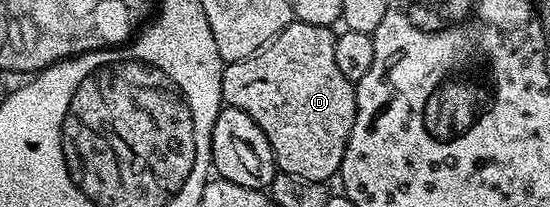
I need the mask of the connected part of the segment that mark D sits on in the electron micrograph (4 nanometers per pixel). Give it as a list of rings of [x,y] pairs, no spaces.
[[[294,20],[264,49],[251,54],[246,60],[229,62],[224,67],[220,93],[223,105],[246,112],[246,116],[250,116],[250,120],[262,128],[279,173],[306,176],[306,180],[323,183],[339,175],[356,119],[356,87],[346,80],[346,76],[342,76],[338,68],[334,57],[335,43],[333,27]]]

